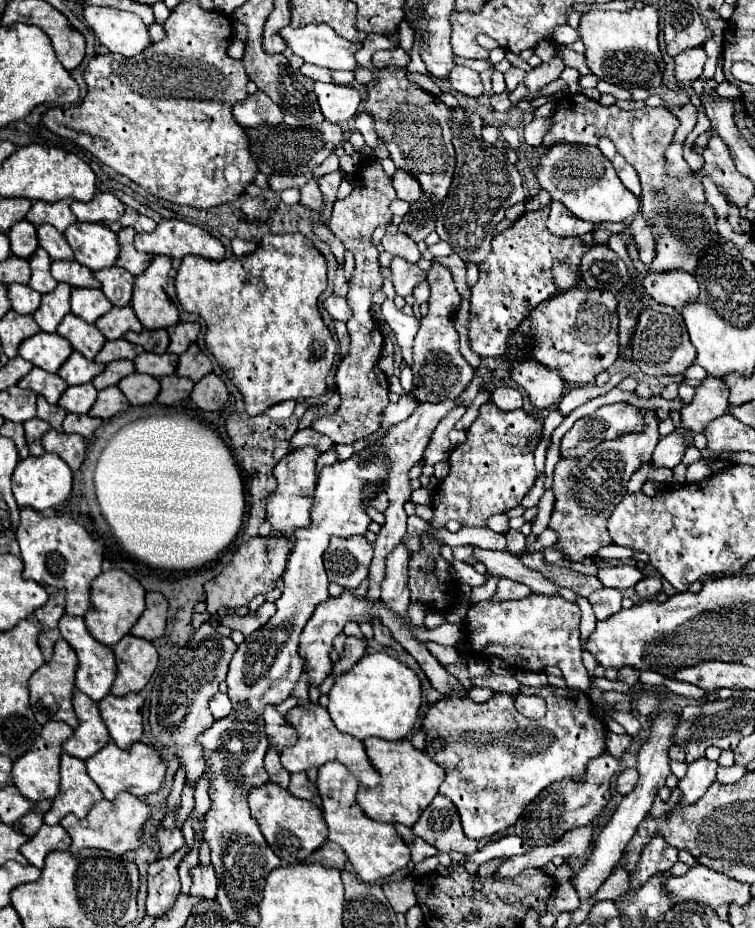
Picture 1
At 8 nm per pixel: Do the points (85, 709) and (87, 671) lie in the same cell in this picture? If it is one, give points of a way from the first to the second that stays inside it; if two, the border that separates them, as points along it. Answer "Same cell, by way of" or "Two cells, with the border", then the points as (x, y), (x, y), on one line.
Two cells, with the border (75, 689), (81, 690), (84, 694), (87, 694), (90, 698), (92, 698), (92, 700), (94, 700), (95, 703), (98, 703)

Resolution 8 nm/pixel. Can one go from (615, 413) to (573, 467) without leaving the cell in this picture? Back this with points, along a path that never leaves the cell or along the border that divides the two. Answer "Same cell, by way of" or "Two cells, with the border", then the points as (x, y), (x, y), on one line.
Two cells, with the border (561, 458), (583, 458), (590, 450), (599, 446), (602, 442), (615, 440), (627, 433), (635, 433)

